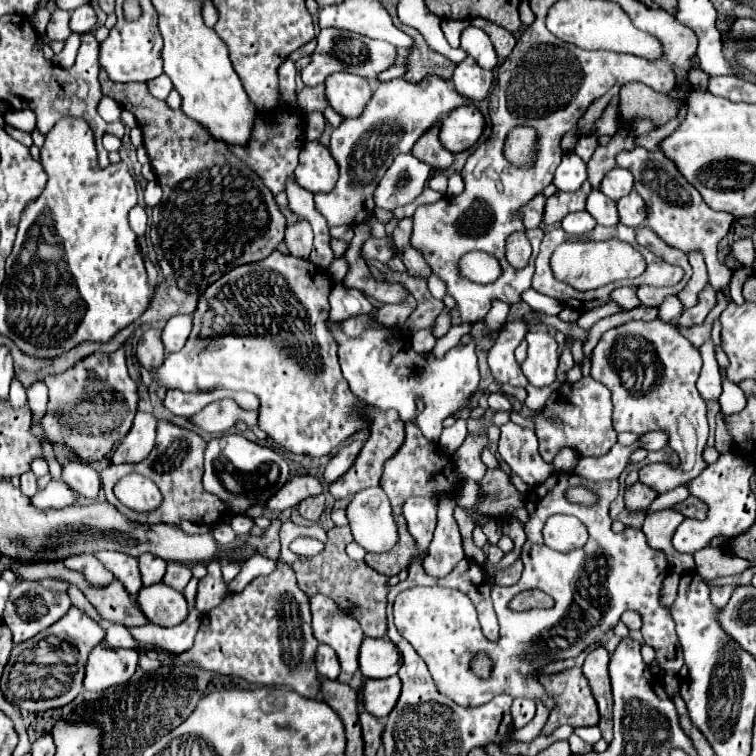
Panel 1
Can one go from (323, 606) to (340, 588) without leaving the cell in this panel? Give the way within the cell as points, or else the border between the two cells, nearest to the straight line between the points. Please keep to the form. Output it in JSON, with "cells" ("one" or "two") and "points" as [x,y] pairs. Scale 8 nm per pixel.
{"cells":"two","points":[[309,597],[316,594],[325,594],[332,598],[333,601],[336,601],[360,622],[365,637]]}

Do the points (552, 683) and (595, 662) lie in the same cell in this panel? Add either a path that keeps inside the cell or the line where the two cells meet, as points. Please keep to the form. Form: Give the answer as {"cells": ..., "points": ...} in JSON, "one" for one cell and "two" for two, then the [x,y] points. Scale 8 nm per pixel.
{"cells":"two","points":[[581,668],[586,680],[590,683],[592,694],[599,708],[598,725]]}

